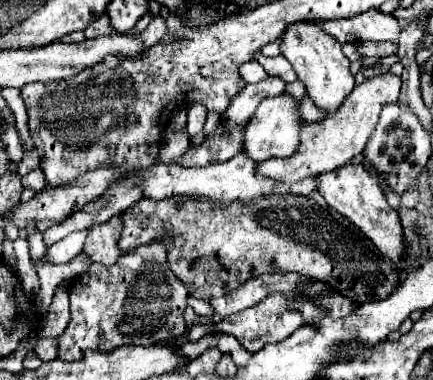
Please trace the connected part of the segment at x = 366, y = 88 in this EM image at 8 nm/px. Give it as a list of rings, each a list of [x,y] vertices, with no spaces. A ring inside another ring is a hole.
[[[380,74],[380,76],[368,78],[364,84],[356,86],[352,90],[352,94],[348,94],[348,98],[344,100],[344,106],[340,106],[340,110],[336,110],[336,114],[328,114],[324,120],[306,124],[302,128],[300,150],[296,154],[292,154],[288,158],[270,158],[268,162],[262,162],[258,166],[258,174],[270,176],[282,184],[292,184],[304,176],[318,176],[318,174],[334,170],[342,164],[360,162],[362,150],[378,122],[382,106],[388,102],[396,102],[400,88],[402,88],[402,78],[394,76],[394,74]],[[338,152],[340,152],[340,160],[330,160],[334,154],[338,156]]]

